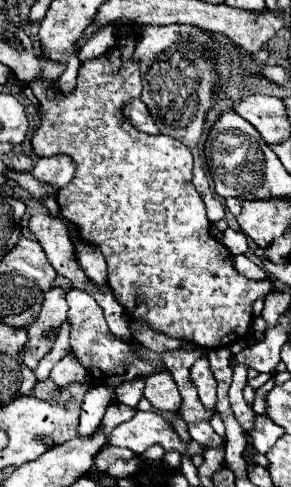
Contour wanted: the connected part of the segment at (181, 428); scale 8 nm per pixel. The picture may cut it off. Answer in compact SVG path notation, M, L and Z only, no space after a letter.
M164 411L161 412L161 414L166 420L171 422L172 426L174 427L177 434L179 434L179 437L181 440L183 440L183 442L189 442L192 440L191 436L187 432L187 424L182 418L175 414L175 412Z

